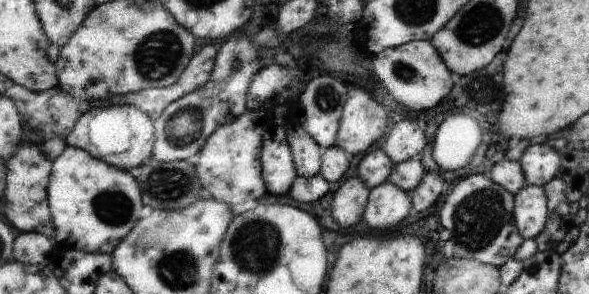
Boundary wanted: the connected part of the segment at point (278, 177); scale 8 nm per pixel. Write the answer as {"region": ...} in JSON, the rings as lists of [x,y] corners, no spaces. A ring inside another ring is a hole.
{"region":[[[265,137],[263,173],[271,195],[289,195],[295,187],[295,181],[299,179],[299,167],[295,163],[293,147]]]}

